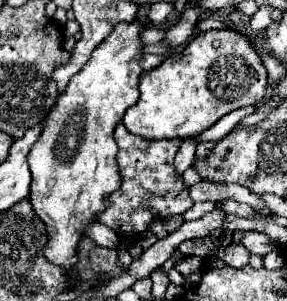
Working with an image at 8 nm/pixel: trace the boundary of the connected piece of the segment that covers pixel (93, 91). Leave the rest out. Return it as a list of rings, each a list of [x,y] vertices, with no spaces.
[[[122,22],[92,52],[92,58],[72,76],[72,82],[68,82],[68,90],[64,90],[48,114],[42,136],[32,146],[32,154],[28,154],[32,172],[30,204],[48,230],[44,254],[48,254],[50,262],[66,270],[76,262],[80,242],[74,240],[74,214],[76,224],[82,222],[86,226],[106,208],[104,198],[120,186],[120,170],[114,158],[118,150],[114,126],[122,120],[124,112],[138,102],[138,82],[142,74],[138,66],[142,48],[140,32],[142,26],[138,22]]]

